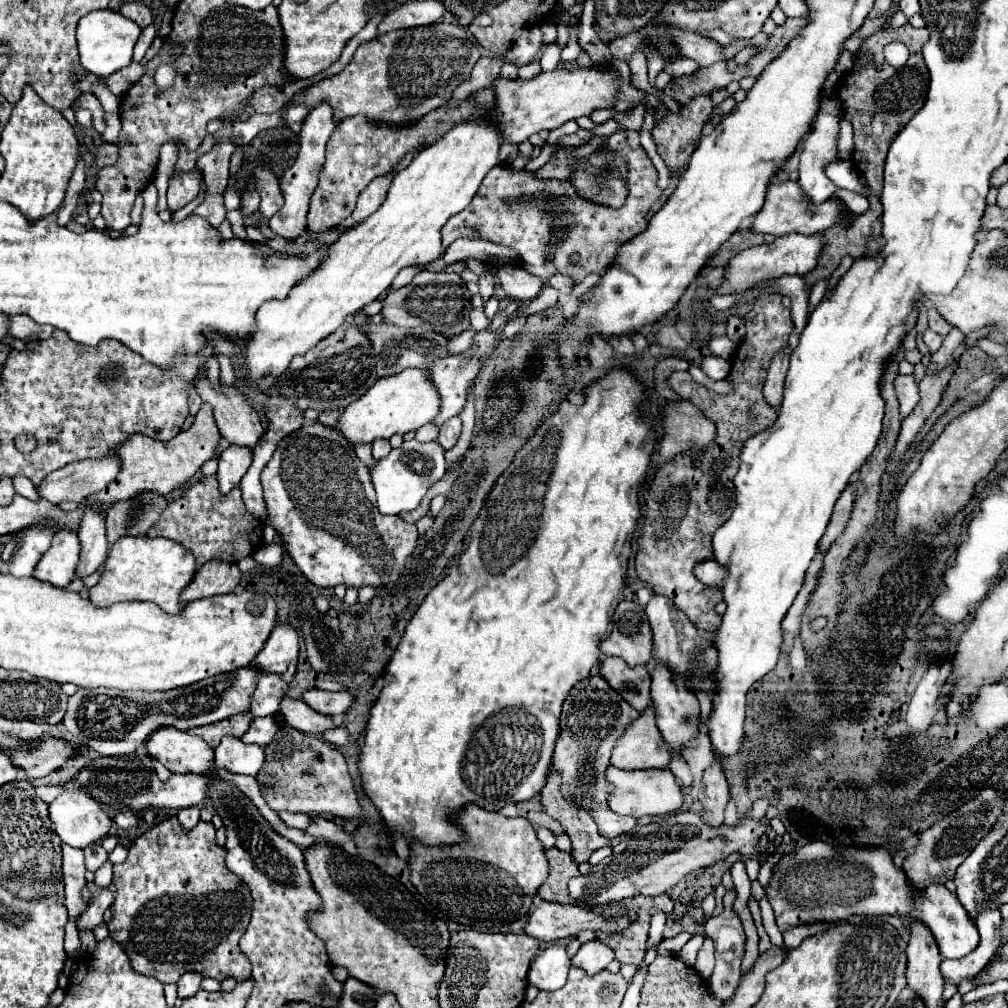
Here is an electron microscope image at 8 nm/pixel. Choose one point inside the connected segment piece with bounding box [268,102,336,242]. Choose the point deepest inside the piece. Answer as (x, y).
(298, 183)

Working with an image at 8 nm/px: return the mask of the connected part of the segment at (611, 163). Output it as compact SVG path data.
M594 152L588 160L578 160L572 166L572 176L568 178L570 184L578 190L578 196L590 200L590 202L598 202L602 206L610 206L610 208L620 208L626 202L626 162L622 162L622 158L618 158L618 154L610 154L610 152Z

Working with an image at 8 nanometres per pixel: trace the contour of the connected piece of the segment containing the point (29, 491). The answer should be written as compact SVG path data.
M18 476L18 478L14 480L14 490L16 490L16 494L20 494L20 496L24 496L24 498L28 498L28 500L40 500L38 494L36 494L34 484L32 484L30 480L26 480L24 476Z

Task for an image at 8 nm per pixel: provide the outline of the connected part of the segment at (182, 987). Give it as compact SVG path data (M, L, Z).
M188 972L184 974L180 980L178 980L178 998L190 998L194 996L198 990L200 990L200 982L202 982L202 976L196 974L196 972Z

